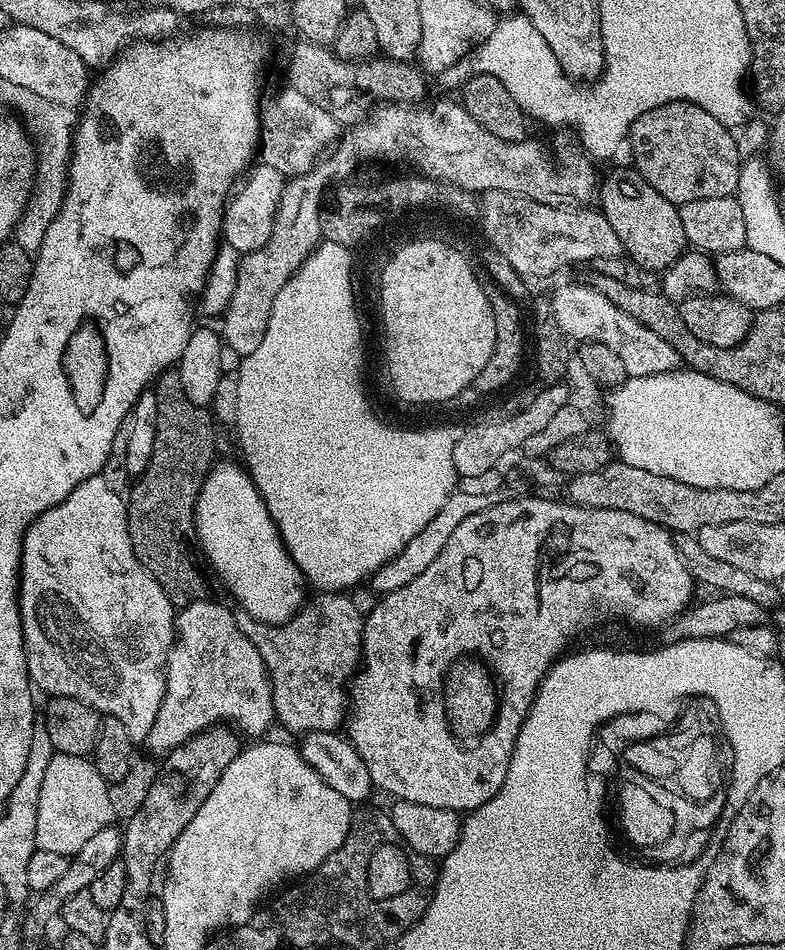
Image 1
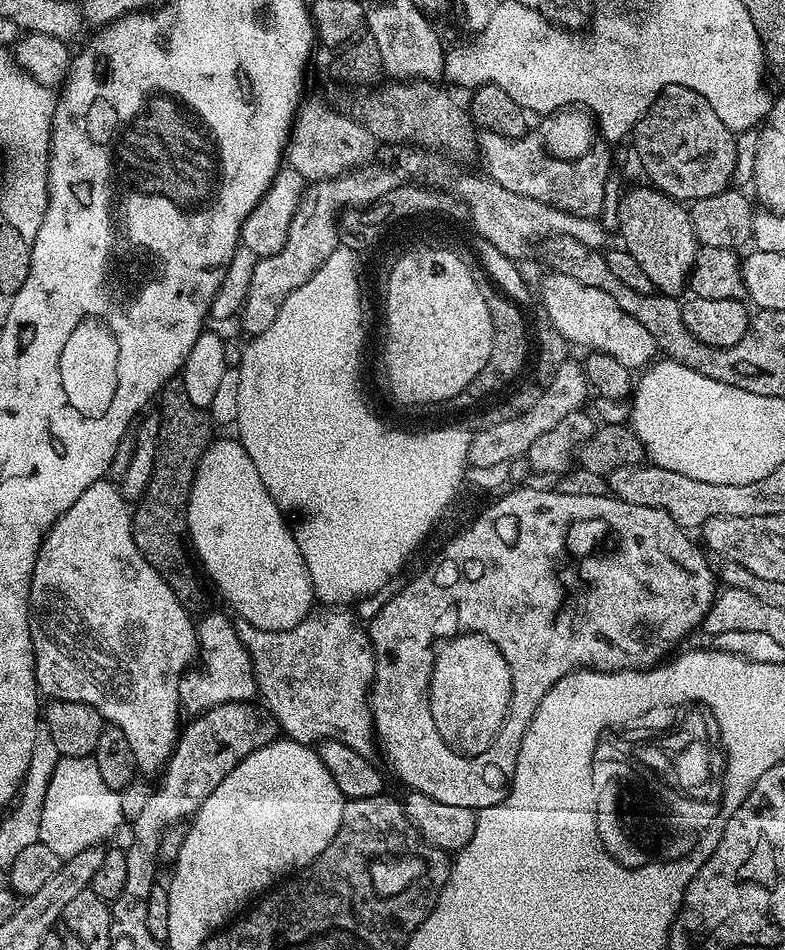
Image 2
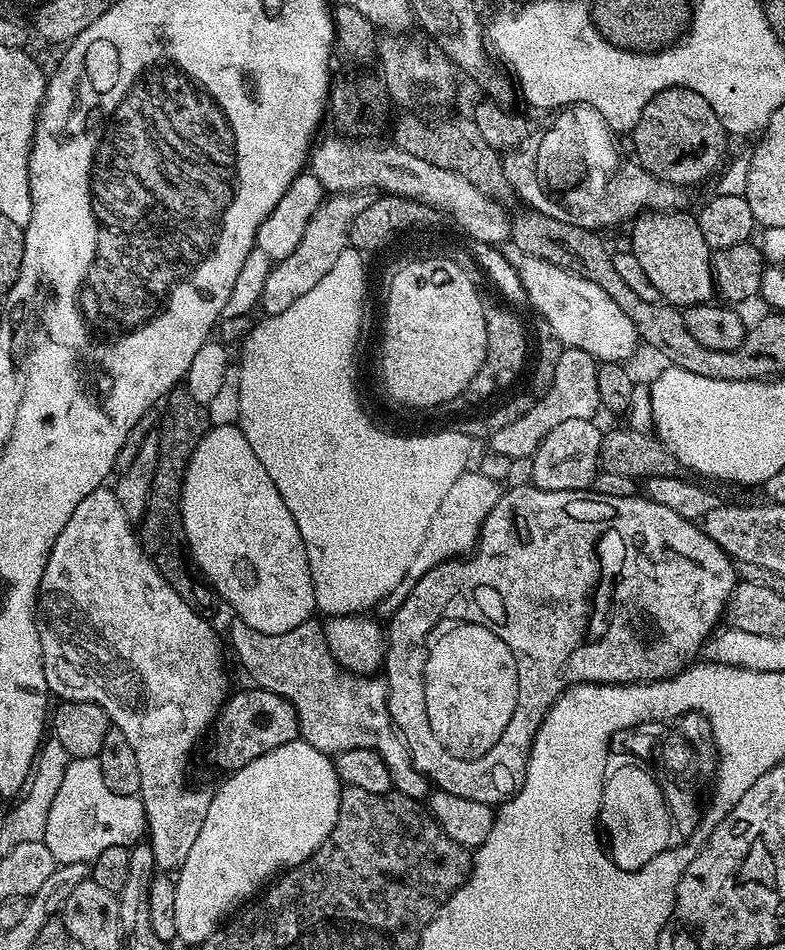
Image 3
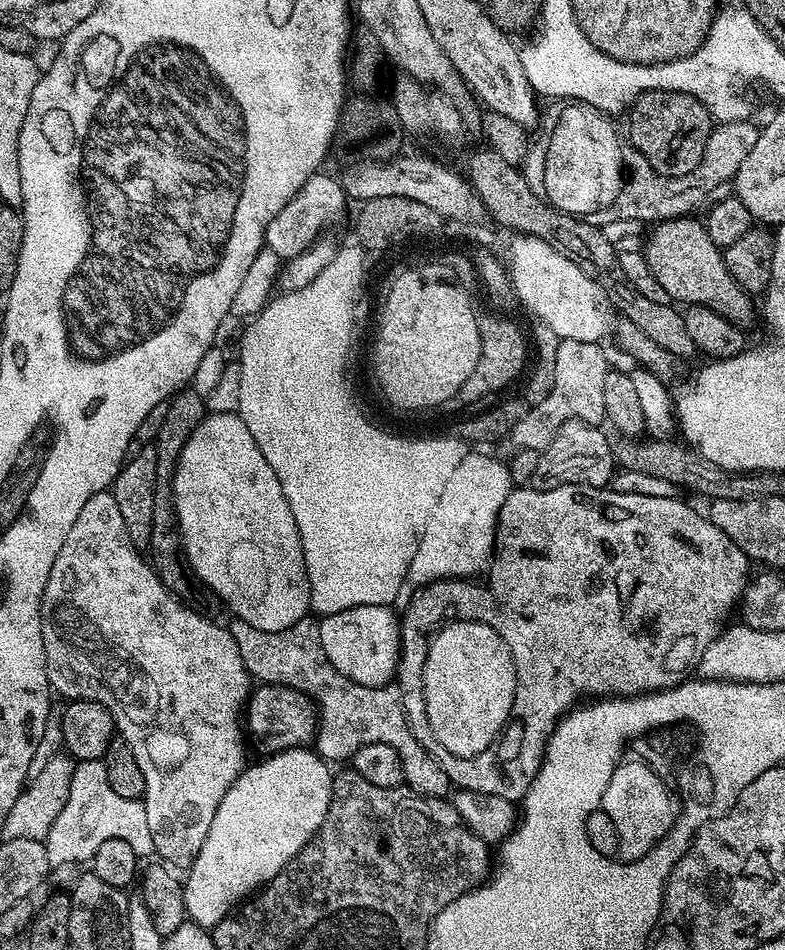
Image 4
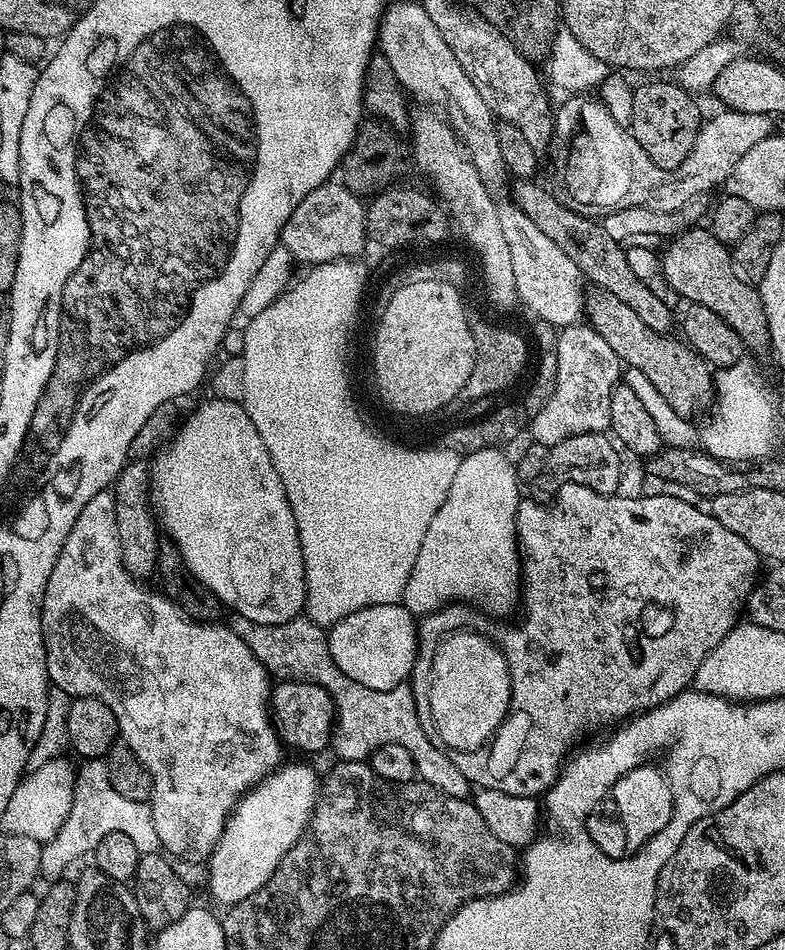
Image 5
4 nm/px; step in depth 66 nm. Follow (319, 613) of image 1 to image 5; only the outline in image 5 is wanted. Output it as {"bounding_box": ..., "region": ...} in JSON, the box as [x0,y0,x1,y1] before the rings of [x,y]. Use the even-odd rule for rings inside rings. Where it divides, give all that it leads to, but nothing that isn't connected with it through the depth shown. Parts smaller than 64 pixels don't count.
{"bounding_box":[230,614,470,799],"region":[[[301,614],[295,620],[274,626],[255,624],[237,615],[231,619],[230,627],[234,634],[246,642],[254,658],[258,658],[258,662],[262,662],[264,669],[273,677],[280,680],[305,680],[327,690],[336,707],[336,727],[332,730],[330,748],[337,752],[335,755],[339,759],[367,761],[380,746],[397,743],[410,750],[415,775],[423,783],[442,790],[442,794],[450,794],[450,798],[469,799],[470,788],[468,792],[468,780],[463,770],[451,760],[453,757],[439,743],[434,742],[426,724],[424,729],[423,722],[416,717],[418,705],[407,683],[392,690],[374,690],[348,678],[335,665],[329,633],[309,620],[307,615]]]}

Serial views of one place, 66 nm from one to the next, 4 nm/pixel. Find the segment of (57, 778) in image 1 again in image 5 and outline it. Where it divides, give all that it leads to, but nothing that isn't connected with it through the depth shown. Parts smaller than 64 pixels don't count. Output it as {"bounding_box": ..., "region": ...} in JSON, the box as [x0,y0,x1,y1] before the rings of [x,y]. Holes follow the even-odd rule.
{"bounding_box":[40,759,160,881],"region":[[[107,759],[84,760],[79,765],[74,788],[74,802],[62,830],[54,834],[42,847],[40,876],[45,881],[59,880],[64,872],[79,856],[95,853],[97,844],[106,834],[117,832],[126,834],[126,838],[134,841],[141,854],[154,852],[160,848],[158,830],[154,830],[152,809],[145,802],[130,802],[130,798],[122,798],[118,790],[110,782],[110,770]]]}

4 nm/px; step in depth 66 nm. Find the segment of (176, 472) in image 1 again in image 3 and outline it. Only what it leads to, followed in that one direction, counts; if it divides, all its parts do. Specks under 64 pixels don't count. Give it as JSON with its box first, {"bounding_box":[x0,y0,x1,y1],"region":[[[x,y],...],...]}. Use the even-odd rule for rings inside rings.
{"bounding_box":[138,386,218,618],"region":[[[177,386],[168,393],[162,404],[163,408],[164,417],[161,418],[158,429],[158,466],[154,466],[154,483],[150,485],[144,516],[138,522],[140,545],[144,547],[145,554],[152,557],[158,574],[166,578],[178,598],[182,598],[182,602],[186,602],[186,606],[190,606],[190,610],[194,610],[199,616],[212,618],[216,612],[216,604],[218,605],[216,587],[209,582],[192,556],[180,509],[180,491],[184,485],[188,459],[210,427],[208,410],[184,386]]]}

